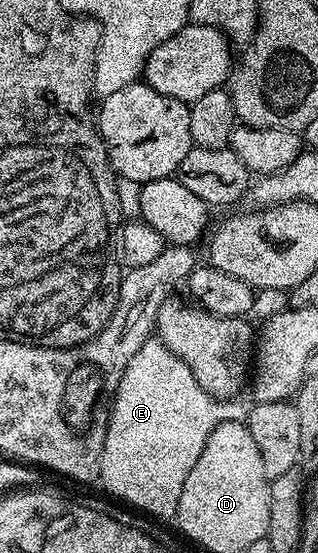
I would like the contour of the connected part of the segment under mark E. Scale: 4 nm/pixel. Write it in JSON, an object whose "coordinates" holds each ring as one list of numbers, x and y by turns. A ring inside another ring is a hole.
{"coordinates":[[159,337,148,339,142,348,138,348,134,360,126,366,126,372,118,384,108,412,106,440,102,448,102,460,98,475,99,485,109,490,113,499,143,512,156,520,175,519,178,508,178,496,182,496,182,484,186,484,186,476,190,476,190,468,198,464,198,456,206,448,210,434,218,424,238,422,245,417,245,407,239,406,236,400,221,400,210,396,194,380,194,372,180,357]]}

